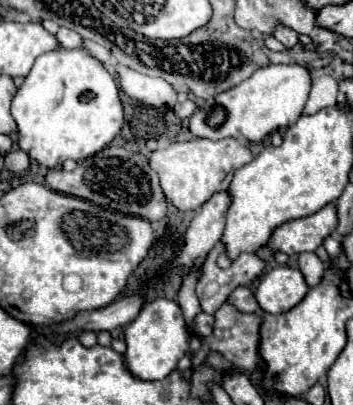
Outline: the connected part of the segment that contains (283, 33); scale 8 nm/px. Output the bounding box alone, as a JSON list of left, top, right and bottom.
[272,24,298,48]

